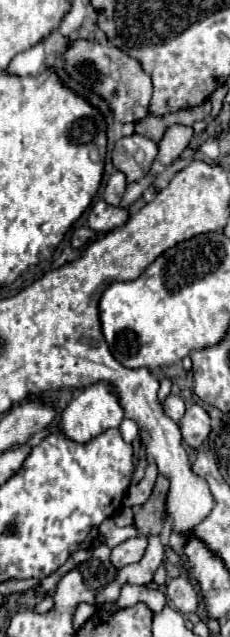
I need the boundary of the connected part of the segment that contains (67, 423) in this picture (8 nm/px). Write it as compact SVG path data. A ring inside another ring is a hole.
M95 383L85 387L61 413L61 431L75 443L87 443L107 429L119 427L123 421L123 409L117 395L107 383Z

